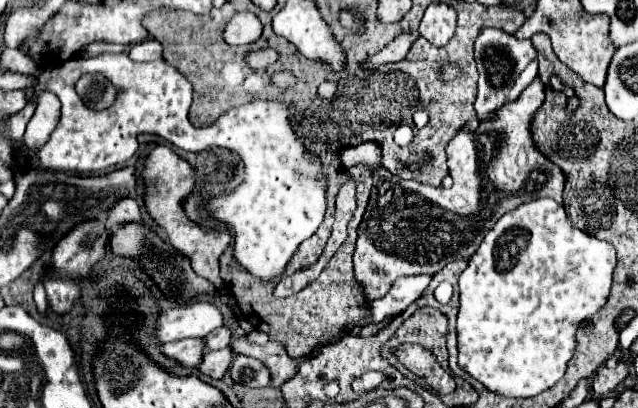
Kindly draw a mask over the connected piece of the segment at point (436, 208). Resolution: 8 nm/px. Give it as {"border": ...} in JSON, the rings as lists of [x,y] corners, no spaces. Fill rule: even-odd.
{"border":[[[536,77],[522,95],[502,107],[494,121],[480,123],[480,127],[466,135],[456,135],[446,149],[448,155],[448,169],[454,177],[454,185],[450,188],[434,187],[431,185],[418,185],[417,181],[406,181],[392,175],[390,171],[378,167],[378,147],[376,143],[364,143],[358,147],[348,147],[340,153],[342,167],[352,165],[366,165],[374,171],[374,187],[370,193],[368,207],[364,211],[362,223],[358,225],[358,239],[354,249],[354,277],[364,289],[364,297],[368,301],[380,299],[388,293],[392,281],[396,281],[402,275],[422,275],[422,273],[436,273],[446,263],[454,259],[470,259],[472,253],[478,249],[480,241],[484,239],[484,233],[510,209],[516,209],[520,203],[534,201],[538,197],[552,197],[554,201],[562,203],[562,191],[564,191],[564,173],[552,165],[532,143],[530,137],[530,119],[536,113],[536,109],[544,101],[544,85]]]}

